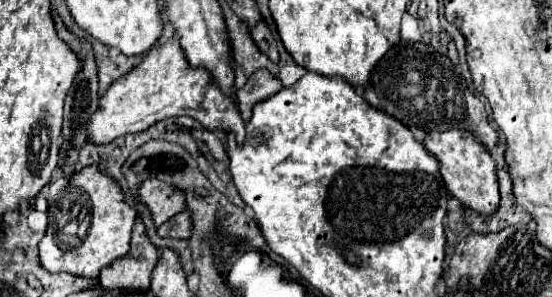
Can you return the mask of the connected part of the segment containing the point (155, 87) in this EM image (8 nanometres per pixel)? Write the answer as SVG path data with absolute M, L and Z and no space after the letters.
M176 38L162 44L160 48L154 48L142 64L138 64L130 74L108 88L108 92L100 98L100 112L90 118L88 138L94 144L108 144L118 136L128 132L142 132L154 122L170 116L192 116L206 130L220 130L222 134L232 132L238 146L244 142L246 130L236 102L218 90L208 70L192 68L186 62L186 56Z

